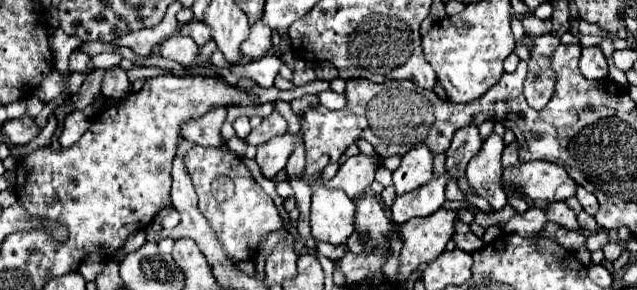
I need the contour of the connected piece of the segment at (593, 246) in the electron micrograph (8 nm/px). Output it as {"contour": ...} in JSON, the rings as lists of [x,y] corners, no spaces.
{"contour":[[[597,231],[597,233],[593,233],[593,235],[589,235],[589,237],[585,239],[585,247],[587,247],[589,251],[597,251],[597,249],[601,249],[607,241],[609,241],[607,235],[605,235],[603,231]]]}

